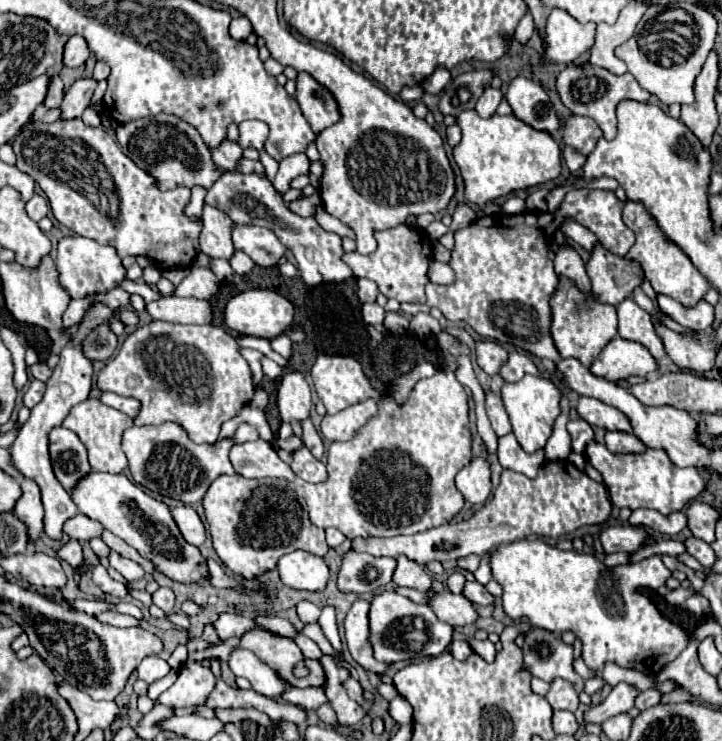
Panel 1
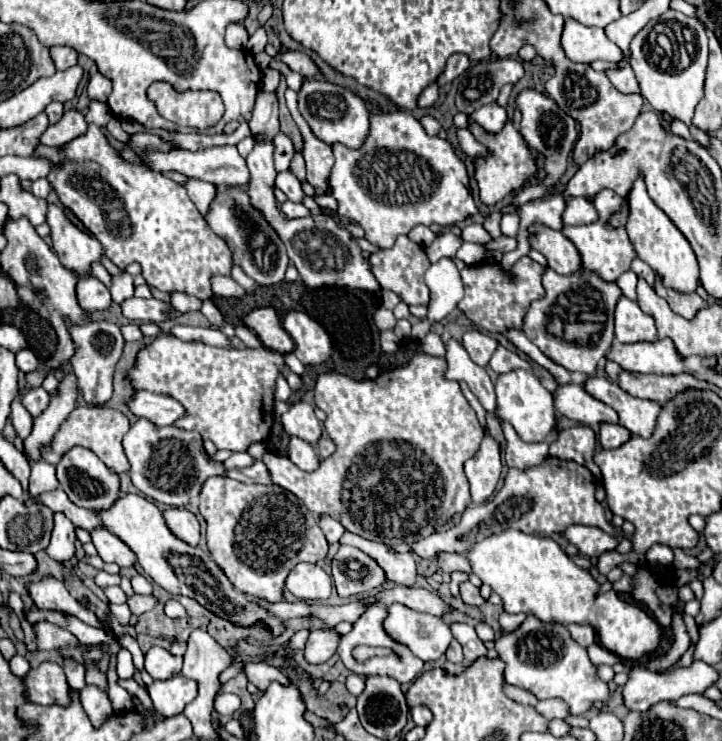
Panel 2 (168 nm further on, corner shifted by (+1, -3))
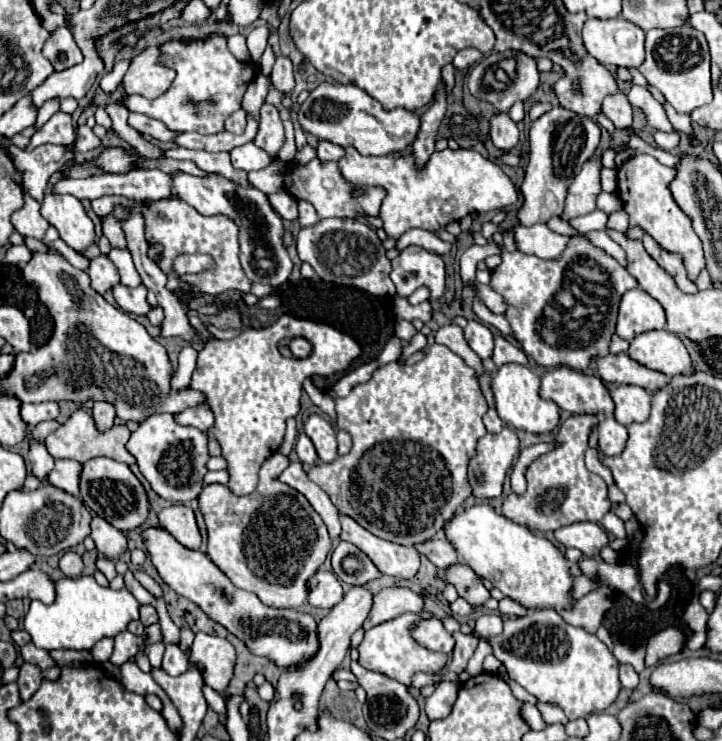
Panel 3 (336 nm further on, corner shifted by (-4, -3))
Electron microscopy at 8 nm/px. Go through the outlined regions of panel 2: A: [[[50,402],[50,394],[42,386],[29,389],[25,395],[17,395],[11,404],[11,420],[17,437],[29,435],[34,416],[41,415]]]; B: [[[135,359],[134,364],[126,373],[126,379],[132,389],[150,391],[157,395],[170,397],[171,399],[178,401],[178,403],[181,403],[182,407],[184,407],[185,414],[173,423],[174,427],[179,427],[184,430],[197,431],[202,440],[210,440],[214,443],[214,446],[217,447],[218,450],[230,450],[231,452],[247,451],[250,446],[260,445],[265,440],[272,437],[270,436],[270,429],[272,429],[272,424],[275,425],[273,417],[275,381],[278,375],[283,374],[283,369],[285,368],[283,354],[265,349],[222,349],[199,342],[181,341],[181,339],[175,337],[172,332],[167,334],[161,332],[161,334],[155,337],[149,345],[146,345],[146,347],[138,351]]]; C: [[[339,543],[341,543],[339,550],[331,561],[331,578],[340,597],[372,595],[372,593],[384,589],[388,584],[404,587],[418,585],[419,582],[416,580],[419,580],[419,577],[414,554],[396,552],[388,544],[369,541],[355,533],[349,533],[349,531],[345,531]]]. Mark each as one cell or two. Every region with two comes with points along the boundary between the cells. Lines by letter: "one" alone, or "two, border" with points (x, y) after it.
A: two, border (21, 395), (21, 404), (33, 417)
B: one
C: two, border (341, 544), (350, 544), (366, 552), (382, 569), (388, 583)

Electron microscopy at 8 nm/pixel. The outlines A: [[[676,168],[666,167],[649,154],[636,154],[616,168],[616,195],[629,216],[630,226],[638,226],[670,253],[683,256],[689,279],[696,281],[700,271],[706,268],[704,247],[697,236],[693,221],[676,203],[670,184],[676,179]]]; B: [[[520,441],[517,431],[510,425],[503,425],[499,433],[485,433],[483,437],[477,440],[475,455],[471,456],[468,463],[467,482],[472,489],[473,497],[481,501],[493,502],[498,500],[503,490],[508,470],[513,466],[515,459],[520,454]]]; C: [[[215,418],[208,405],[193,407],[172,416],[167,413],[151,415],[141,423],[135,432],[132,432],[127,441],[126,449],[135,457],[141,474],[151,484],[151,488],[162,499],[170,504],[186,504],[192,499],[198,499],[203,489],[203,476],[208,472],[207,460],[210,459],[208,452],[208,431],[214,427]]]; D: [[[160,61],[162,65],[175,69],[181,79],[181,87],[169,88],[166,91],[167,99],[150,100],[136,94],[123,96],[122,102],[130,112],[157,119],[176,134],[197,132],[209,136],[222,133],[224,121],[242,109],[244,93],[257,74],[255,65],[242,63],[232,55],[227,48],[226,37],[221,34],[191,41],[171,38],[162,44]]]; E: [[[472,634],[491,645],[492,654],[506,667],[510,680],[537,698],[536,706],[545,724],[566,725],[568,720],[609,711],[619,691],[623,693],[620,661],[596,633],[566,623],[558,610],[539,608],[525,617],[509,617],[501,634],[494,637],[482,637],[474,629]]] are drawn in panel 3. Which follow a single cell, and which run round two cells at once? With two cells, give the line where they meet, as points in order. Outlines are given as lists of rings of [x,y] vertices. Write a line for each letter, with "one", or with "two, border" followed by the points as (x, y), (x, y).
A: one
B: one
C: two, border (174, 415), (174, 418), (179, 423), (191, 424), (207, 434)
D: one
E: two, border (538, 702), (543, 701), (560, 706), (568, 719)

